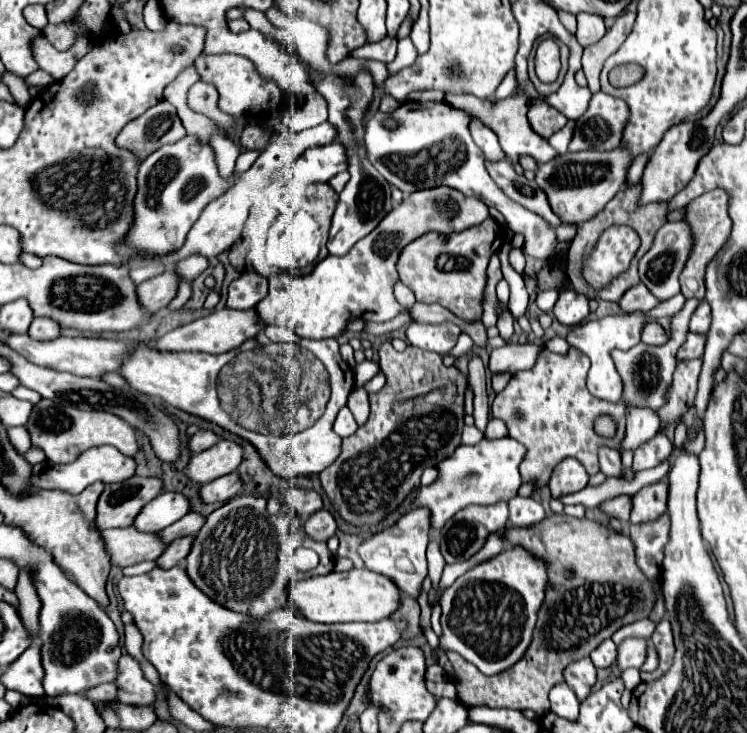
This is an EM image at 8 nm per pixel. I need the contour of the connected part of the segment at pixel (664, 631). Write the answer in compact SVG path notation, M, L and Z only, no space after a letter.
M662 618L662 620L658 622L658 626L656 626L656 630L654 630L654 634L652 634L652 638L650 638L650 640L652 640L652 644L654 644L654 646L656 646L656 650L658 650L660 666L658 666L658 670L656 670L656 672L650 672L650 674L642 672L642 682L652 682L652 680L662 678L662 676L668 672L668 668L670 668L670 664L672 664L672 660L674 660L676 646L674 646L672 626L670 626L668 618Z

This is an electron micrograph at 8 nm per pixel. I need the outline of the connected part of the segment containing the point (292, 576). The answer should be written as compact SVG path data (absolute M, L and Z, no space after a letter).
M236 496L206 516L206 524L196 534L192 550L186 556L186 574L194 586L216 604L264 620L272 610L278 610L280 604L286 602L288 586L298 580L292 554L300 546L308 546L320 556L320 564L308 572L308 578L324 576L334 570L334 556L326 542L310 538L294 512L284 506L272 516L268 514L262 496Z

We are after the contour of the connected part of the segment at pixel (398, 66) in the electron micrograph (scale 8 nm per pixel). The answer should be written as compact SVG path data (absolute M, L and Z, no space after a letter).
M406 36L406 38L400 38L400 40L398 40L398 54L396 54L394 62L388 64L390 74L394 74L394 72L398 72L398 70L402 70L402 68L406 68L406 66L410 66L410 64L416 60L416 56L418 56L418 52L416 52L412 40L410 40L408 36Z

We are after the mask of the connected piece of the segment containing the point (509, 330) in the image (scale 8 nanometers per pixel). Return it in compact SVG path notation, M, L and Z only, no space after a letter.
M506 309L498 318L497 328L499 329L499 334L504 341L508 341L512 334L514 333L514 317L511 312Z

